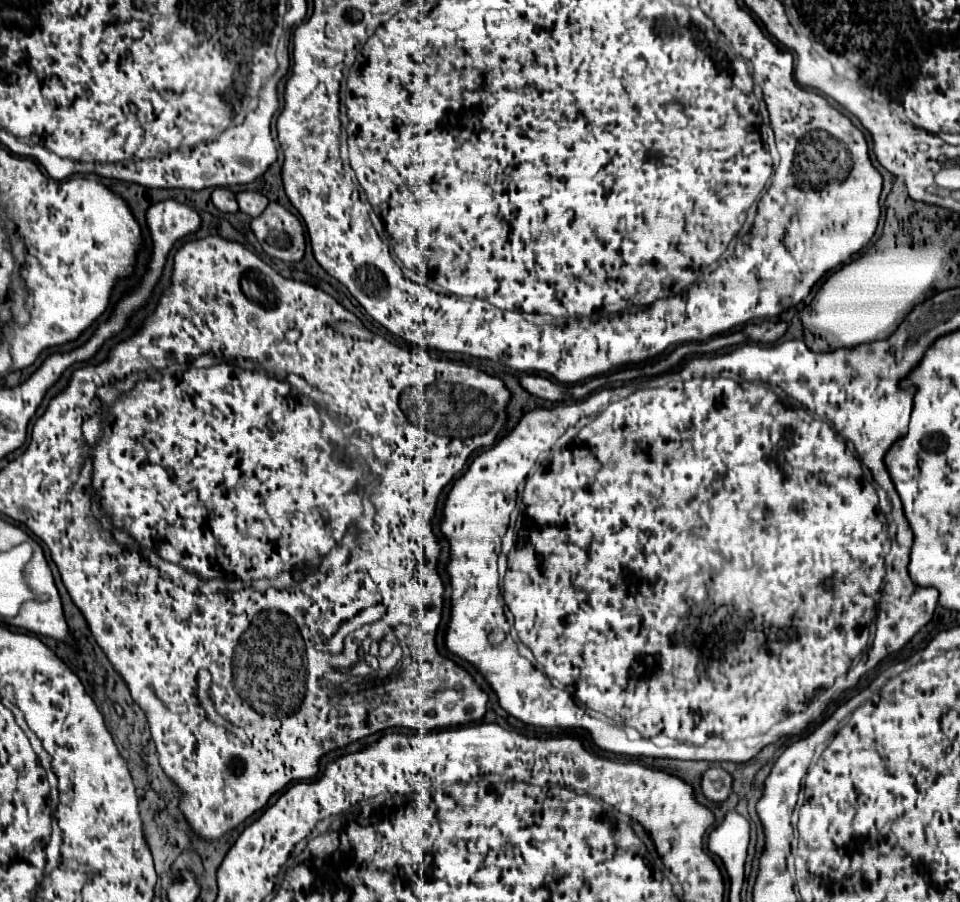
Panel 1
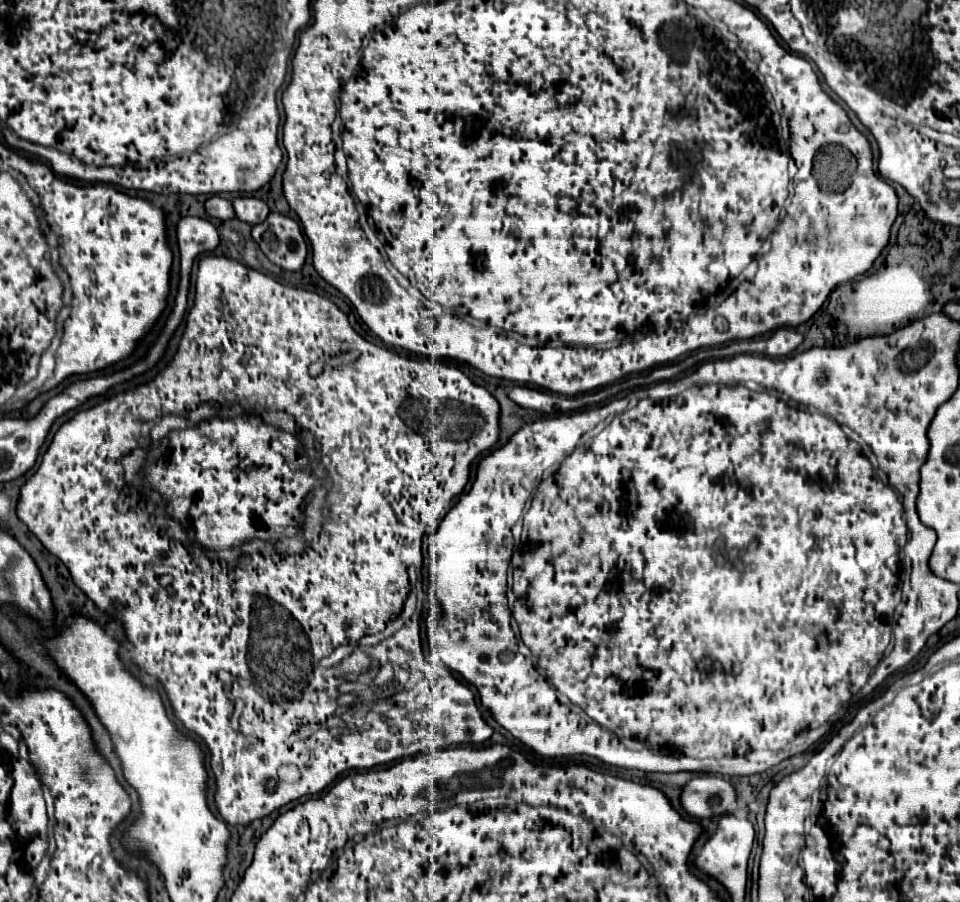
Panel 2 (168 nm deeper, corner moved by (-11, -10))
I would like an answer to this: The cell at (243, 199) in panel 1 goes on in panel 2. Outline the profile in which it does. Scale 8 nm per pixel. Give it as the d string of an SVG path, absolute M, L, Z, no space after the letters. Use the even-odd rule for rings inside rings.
M235 198L233 208L235 208L237 218L251 226L265 222L265 218L269 216L269 206L257 198Z

